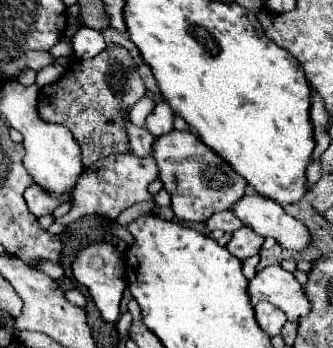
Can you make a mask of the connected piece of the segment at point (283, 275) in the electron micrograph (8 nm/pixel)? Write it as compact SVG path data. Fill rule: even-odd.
M281 264L267 266L249 280L247 292L251 300L267 300L283 310L289 322L299 322L301 318L309 316L311 300L305 296L303 286L297 282L293 272L285 270Z

